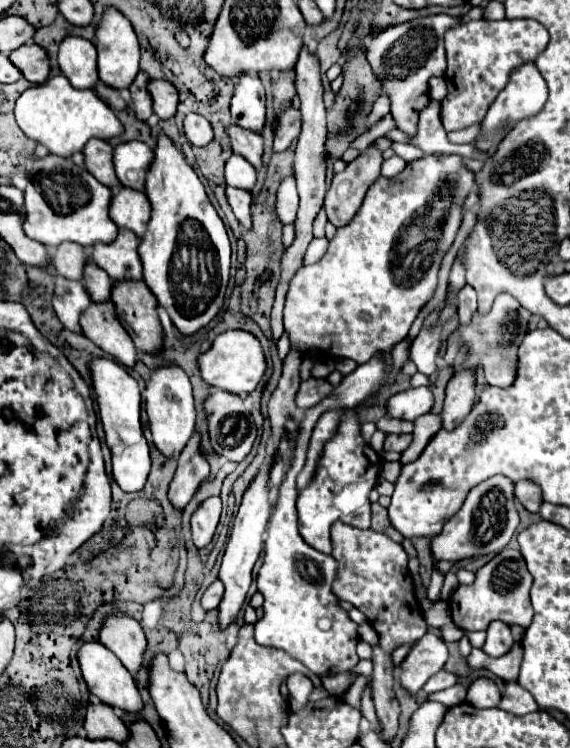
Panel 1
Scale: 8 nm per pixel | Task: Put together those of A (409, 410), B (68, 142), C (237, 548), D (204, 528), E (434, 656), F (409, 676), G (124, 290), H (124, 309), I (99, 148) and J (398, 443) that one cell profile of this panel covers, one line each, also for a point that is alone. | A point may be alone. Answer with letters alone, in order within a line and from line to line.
A
B
C
D
E F
G H
I
J

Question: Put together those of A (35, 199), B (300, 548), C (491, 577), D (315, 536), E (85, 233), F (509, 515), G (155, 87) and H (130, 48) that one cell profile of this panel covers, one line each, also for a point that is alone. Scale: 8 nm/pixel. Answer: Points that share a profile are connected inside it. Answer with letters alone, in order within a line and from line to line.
A E
B
C
D
F
G
H

